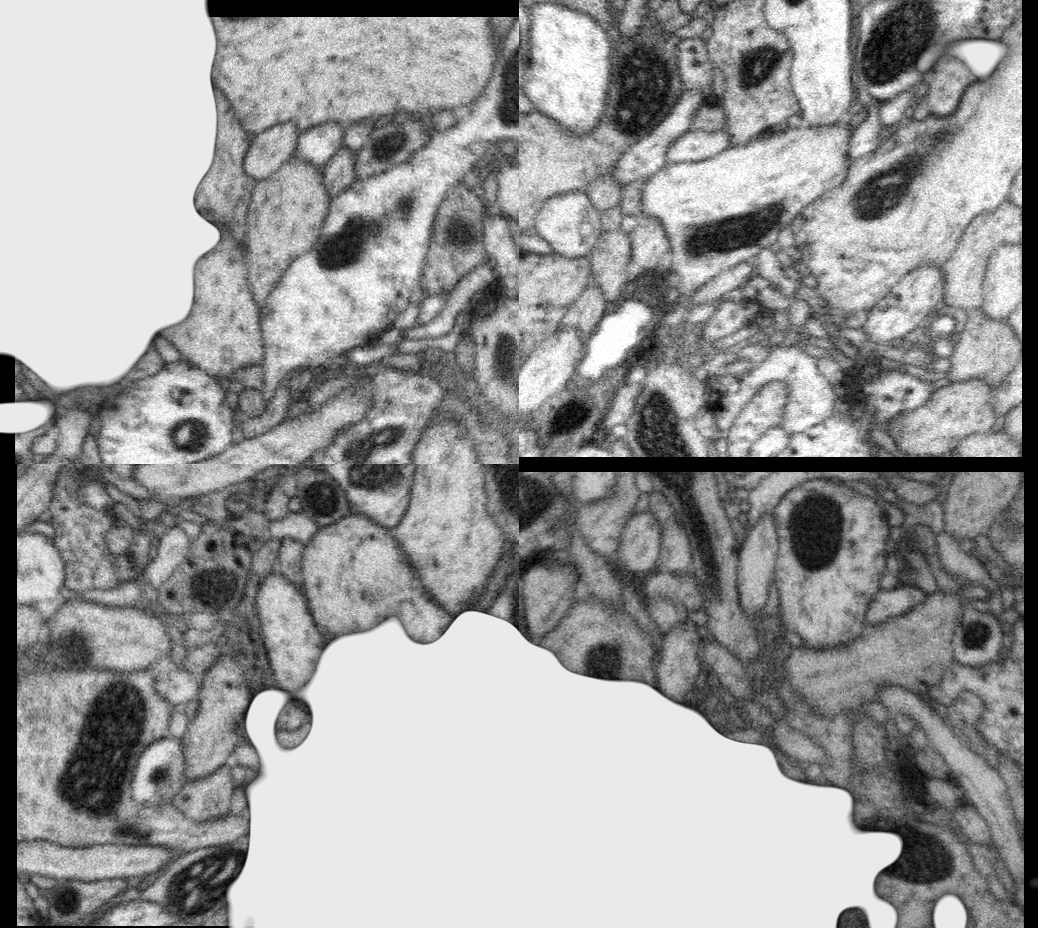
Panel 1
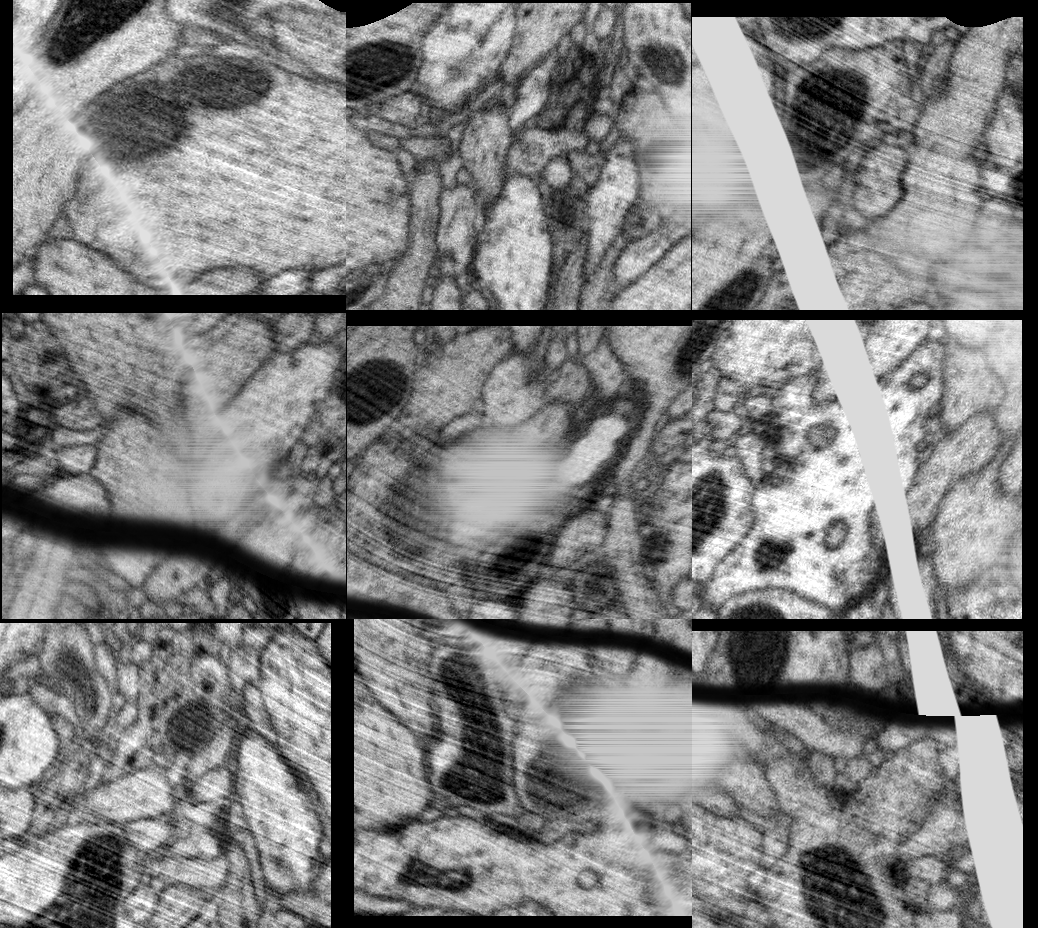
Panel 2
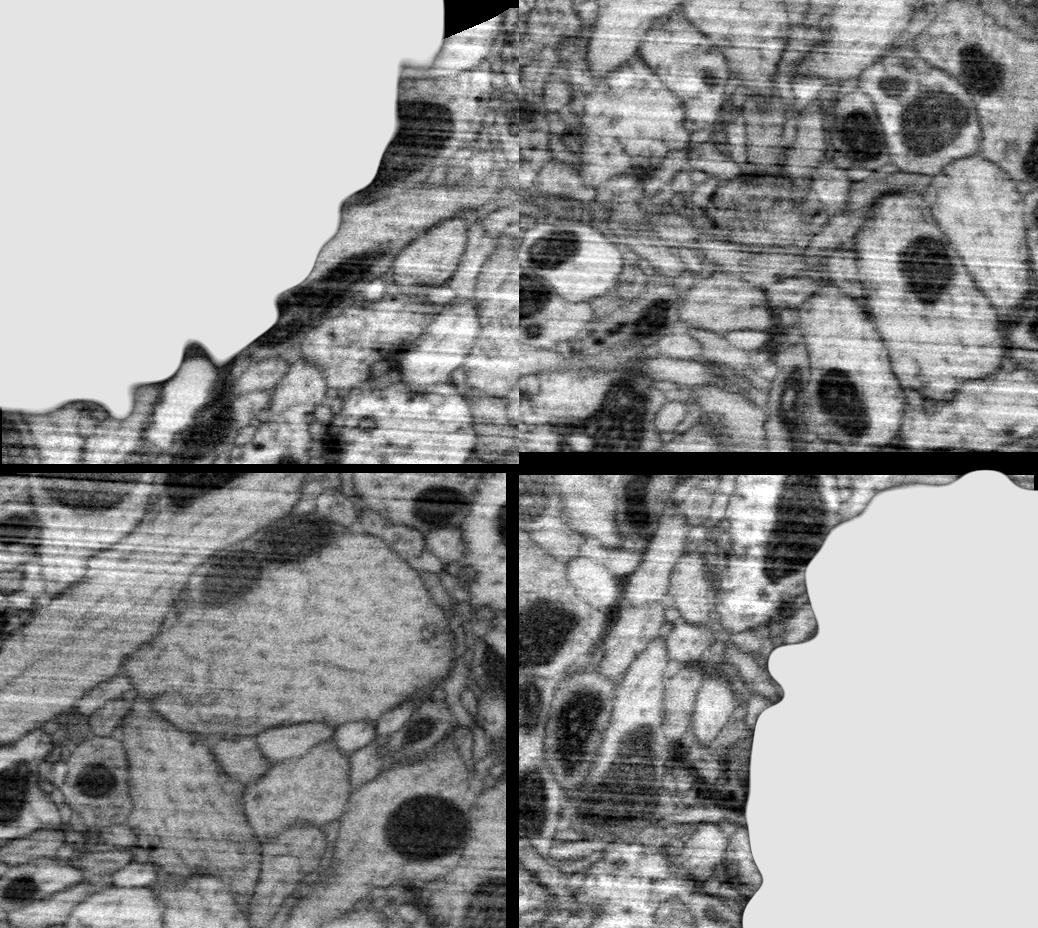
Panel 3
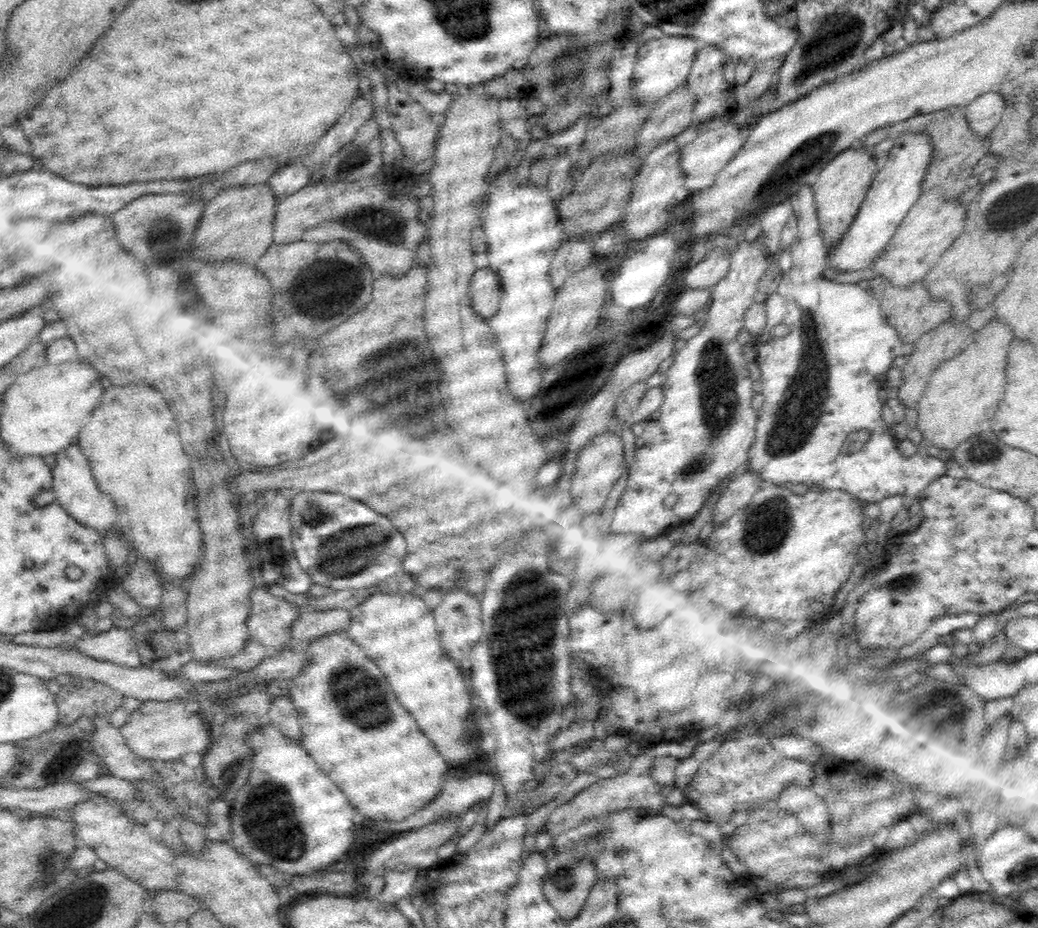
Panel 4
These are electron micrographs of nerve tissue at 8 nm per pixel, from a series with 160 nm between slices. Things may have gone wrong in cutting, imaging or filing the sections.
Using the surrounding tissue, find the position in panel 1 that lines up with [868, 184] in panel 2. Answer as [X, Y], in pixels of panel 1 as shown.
[943, 97]

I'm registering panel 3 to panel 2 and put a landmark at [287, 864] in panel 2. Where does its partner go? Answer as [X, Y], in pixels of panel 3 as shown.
[843, 390]

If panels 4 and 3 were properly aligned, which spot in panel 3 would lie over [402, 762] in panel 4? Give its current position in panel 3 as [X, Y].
[971, 357]

